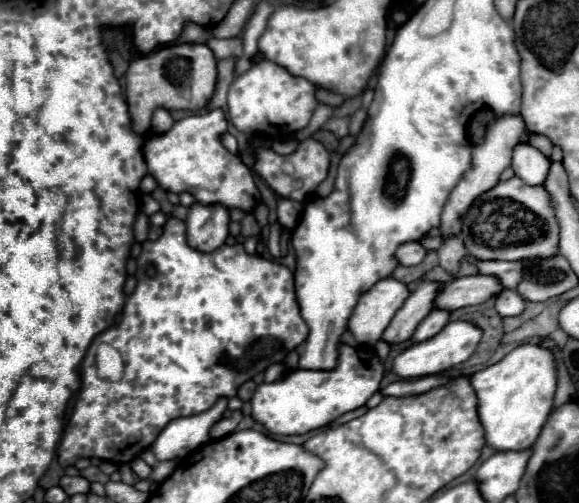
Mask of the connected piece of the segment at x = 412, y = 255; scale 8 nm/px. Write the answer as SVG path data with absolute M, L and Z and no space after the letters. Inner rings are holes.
M406 242L406 244L398 246L394 256L396 256L398 264L402 264L402 266L416 266L424 260L426 250L418 242Z

